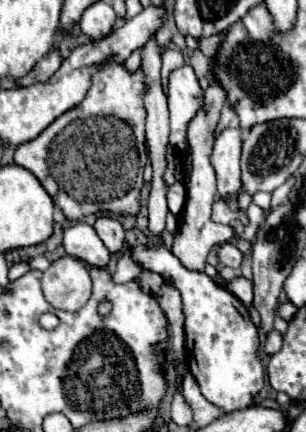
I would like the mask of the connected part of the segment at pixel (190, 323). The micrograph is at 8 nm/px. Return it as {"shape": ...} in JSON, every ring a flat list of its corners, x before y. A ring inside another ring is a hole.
{"shape":[[138,245,132,259,144,269,168,279,182,295,186,315,186,347,184,357,190,373,200,385,202,395,224,413,246,409,254,403,254,395,264,385,264,369,258,357,258,333,248,309,224,287,214,283,206,273,186,269,166,245]]}

